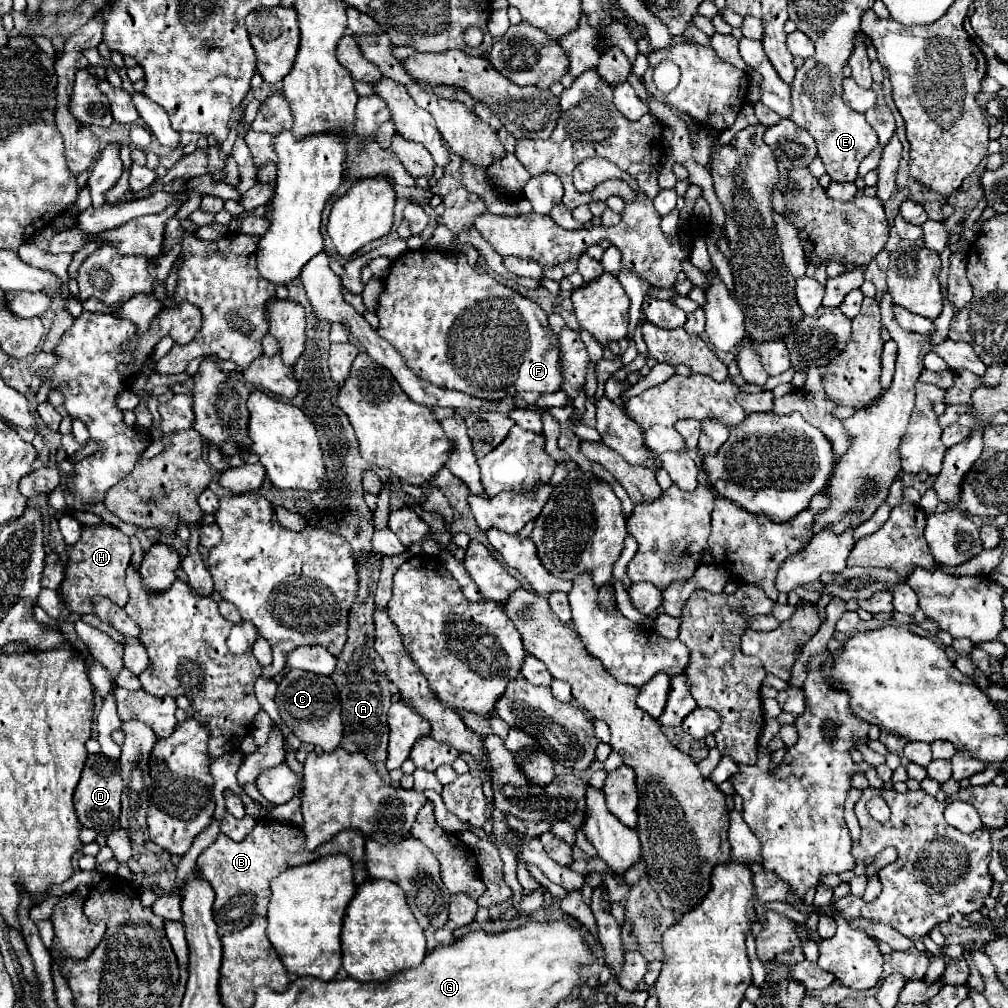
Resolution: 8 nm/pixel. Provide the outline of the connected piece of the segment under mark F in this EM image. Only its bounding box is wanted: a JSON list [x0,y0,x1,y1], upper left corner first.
[377,250,561,400]

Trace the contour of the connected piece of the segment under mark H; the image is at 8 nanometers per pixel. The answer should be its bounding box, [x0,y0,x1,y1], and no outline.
[61,524,131,614]

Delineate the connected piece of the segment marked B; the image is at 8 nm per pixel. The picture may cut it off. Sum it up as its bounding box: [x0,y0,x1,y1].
[197,818,327,934]

